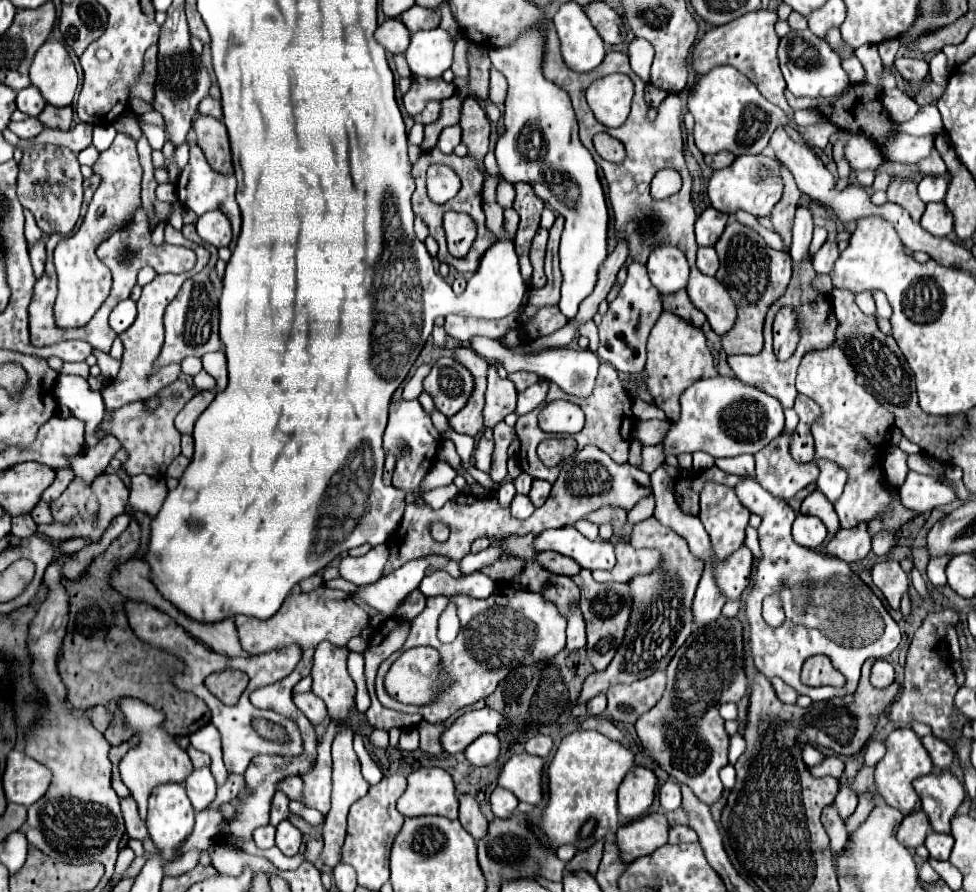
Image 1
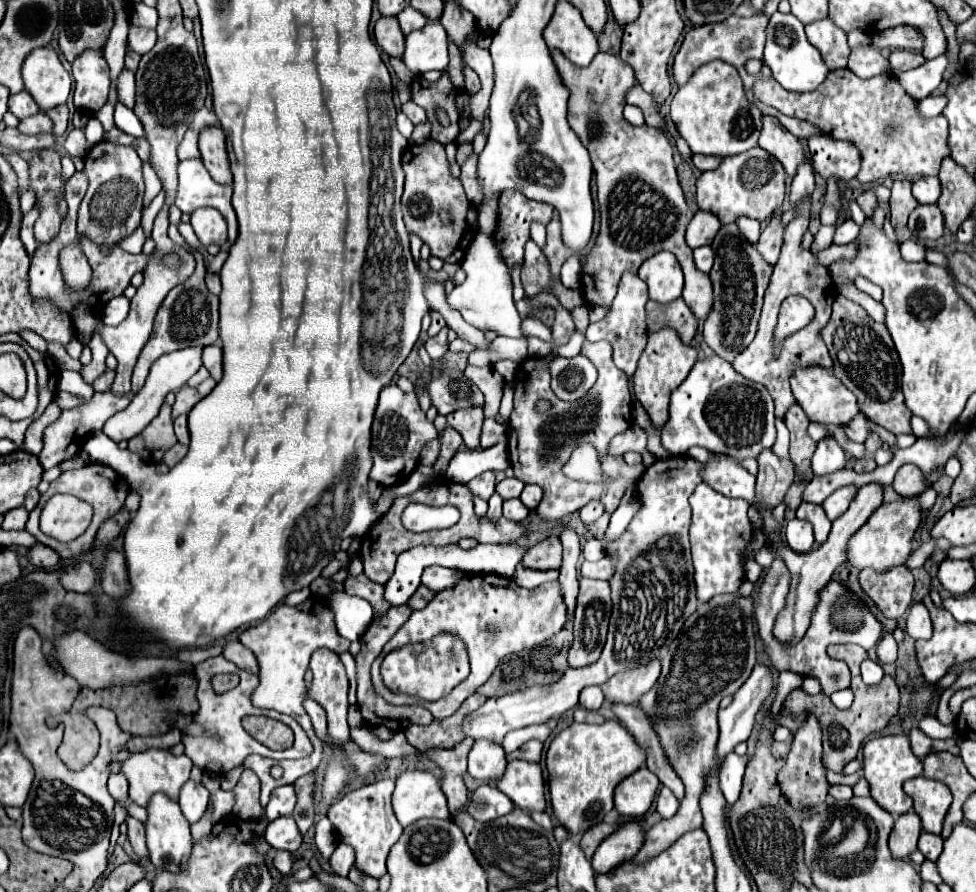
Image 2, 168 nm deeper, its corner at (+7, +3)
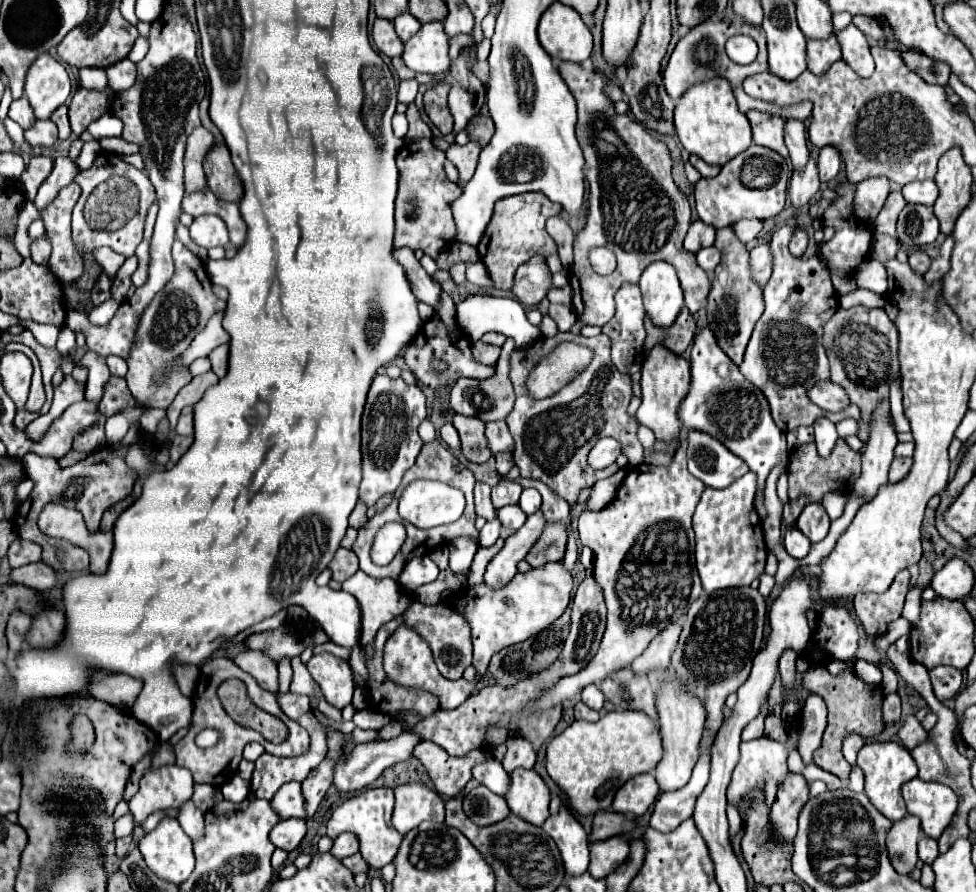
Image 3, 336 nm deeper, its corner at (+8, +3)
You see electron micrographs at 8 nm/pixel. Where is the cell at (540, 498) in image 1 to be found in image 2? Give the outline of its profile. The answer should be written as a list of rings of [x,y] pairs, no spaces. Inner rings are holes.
[[[531,484],[531,486],[525,486],[523,488],[523,492],[521,492],[521,502],[529,508],[529,510],[533,510],[533,508],[537,508],[539,506],[539,500],[541,500],[541,488],[539,486],[535,486],[535,484]]]

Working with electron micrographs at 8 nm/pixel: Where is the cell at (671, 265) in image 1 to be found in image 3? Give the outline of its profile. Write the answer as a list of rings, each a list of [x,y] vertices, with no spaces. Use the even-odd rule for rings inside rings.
[[[662,260],[652,262],[642,272],[638,284],[642,290],[646,314],[652,318],[654,324],[668,328],[684,306],[680,280],[674,266]]]

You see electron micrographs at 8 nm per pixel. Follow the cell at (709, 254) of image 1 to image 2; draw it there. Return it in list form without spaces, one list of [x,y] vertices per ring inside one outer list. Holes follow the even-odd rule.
[[[701,246],[695,250],[695,264],[701,272],[709,272],[713,266],[713,250],[709,246]]]

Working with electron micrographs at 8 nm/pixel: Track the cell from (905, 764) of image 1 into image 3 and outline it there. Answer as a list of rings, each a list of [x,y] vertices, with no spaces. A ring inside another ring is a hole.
[[[866,742],[858,752],[858,766],[862,768],[862,772],[866,776],[864,792],[870,798],[870,802],[892,822],[904,818],[908,812],[906,812],[906,804],[902,800],[900,788],[902,788],[902,784],[906,784],[908,780],[918,776],[918,768],[916,768],[916,762],[910,756],[910,752],[898,742]]]

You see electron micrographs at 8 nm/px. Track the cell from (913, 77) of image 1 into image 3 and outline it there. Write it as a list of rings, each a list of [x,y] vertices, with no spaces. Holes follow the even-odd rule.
[[[906,50],[900,52],[904,64],[916,72],[920,78],[924,78],[928,84],[940,84],[944,86],[948,82],[950,76],[950,66],[944,62],[936,62],[930,60],[928,56],[922,56],[922,52],[914,52],[914,50]]]

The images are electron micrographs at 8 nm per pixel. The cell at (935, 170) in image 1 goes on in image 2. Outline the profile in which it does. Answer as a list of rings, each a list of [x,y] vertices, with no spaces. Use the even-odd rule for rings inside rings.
[[[839,68],[831,70],[815,92],[803,94],[787,92],[773,78],[767,78],[753,84],[753,94],[759,102],[777,108],[785,116],[809,122],[825,136],[855,144],[861,152],[861,170],[857,174],[861,184],[873,184],[887,176],[903,176],[911,182],[923,176],[937,176],[939,164],[947,156],[947,118],[943,114],[923,118],[917,110],[917,100],[911,100],[899,88],[891,72],[863,80],[849,68]]]

